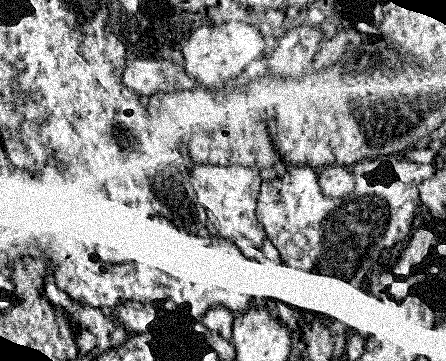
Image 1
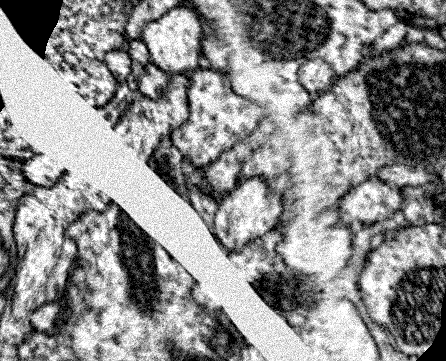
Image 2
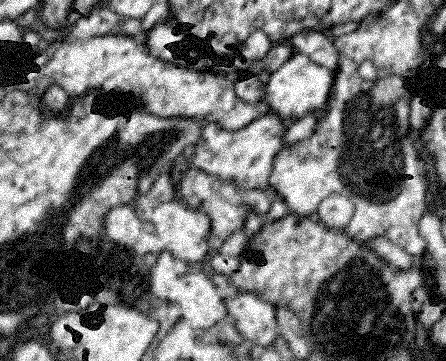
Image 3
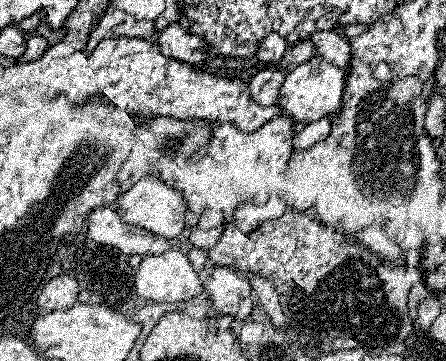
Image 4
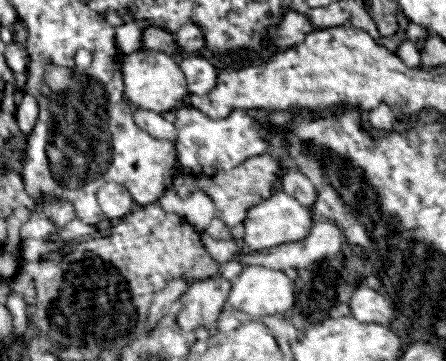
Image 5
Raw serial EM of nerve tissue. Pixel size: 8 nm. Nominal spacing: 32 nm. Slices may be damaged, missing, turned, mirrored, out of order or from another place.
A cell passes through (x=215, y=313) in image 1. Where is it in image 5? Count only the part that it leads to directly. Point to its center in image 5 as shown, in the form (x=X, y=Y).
(x=201, y=76)

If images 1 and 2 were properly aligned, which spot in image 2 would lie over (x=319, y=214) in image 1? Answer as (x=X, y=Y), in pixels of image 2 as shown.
(x=280, y=64)

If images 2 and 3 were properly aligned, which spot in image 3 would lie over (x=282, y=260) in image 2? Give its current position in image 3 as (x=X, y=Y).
(x=156, y=259)

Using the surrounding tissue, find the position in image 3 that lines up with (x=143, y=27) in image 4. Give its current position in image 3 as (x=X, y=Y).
(x=128, y=26)

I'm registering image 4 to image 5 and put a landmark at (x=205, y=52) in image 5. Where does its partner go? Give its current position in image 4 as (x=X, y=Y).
(x=258, y=65)

